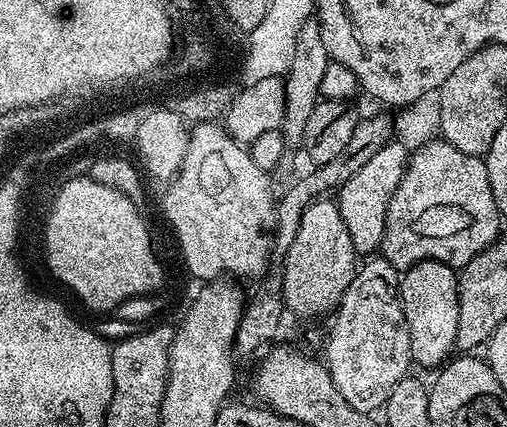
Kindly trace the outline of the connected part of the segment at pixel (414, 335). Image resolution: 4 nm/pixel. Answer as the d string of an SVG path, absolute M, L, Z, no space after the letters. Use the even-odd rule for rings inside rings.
M419 262L403 271L400 299L404 305L406 324L410 332L413 363L436 366L447 363L456 350L458 336L458 274L441 262Z

